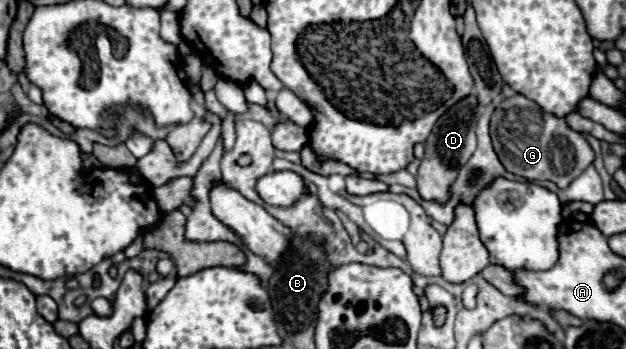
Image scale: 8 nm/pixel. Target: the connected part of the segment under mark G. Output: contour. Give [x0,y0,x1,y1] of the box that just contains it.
[490,95,594,189]

